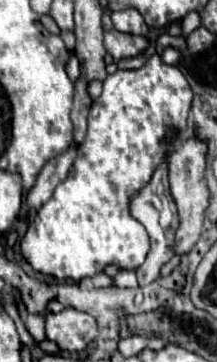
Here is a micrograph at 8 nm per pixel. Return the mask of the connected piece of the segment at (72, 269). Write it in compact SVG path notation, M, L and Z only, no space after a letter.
M154 54L144 68L118 68L114 74L106 76L100 98L92 102L88 114L88 132L84 142L78 146L78 154L68 178L56 186L52 198L38 210L34 222L28 226L22 238L22 254L34 270L58 280L80 282L86 276L102 272L108 264L116 264L124 270L136 270L144 262L150 242L144 226L130 216L128 198L138 188L148 184L152 172L170 150L172 140L186 132L190 104L192 90L188 80L176 66L164 64L158 54Z

